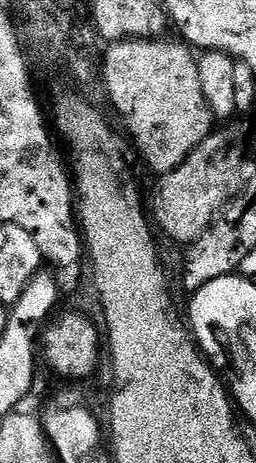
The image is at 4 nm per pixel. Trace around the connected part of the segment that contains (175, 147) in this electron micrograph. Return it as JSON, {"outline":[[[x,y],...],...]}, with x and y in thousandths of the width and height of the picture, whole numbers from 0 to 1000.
{"outline":[[[496,84],[488,89],[469,89],[445,95],[434,95],[426,104],[410,108],[406,114],[406,130],[398,134],[398,171],[395,171],[395,181],[402,186],[414,184],[414,201],[422,207],[430,207],[430,218],[438,225],[445,225],[445,235],[453,242],[465,244],[469,251],[477,251],[477,261],[484,268],[492,268],[492,279],[488,285],[500,289],[508,285],[508,296],[504,302],[516,307],[523,302],[523,313],[531,320],[539,320],[539,330],[547,337],[559,339],[563,346],[570,346],[570,356],[578,363],[590,365],[594,371],[602,371],[602,378],[629,378],[641,374],[652,374],[656,369],[672,369],[688,361],[703,361],[703,352],[719,352],[719,343],[734,343],[734,335],[750,335],[750,326],[766,326],[766,317],[781,317],[781,309],[797,309],[797,300],[813,294],[816,287],[840,276],[844,270],[844,255],[832,244],[832,240],[820,238],[813,231],[813,214],[797,214],[797,197],[781,188],[781,153],[773,151],[773,123],[762,121],[762,117],[750,112],[746,99],[715,93],[707,86],[684,84],[684,89],[648,89],[652,84]]]}

